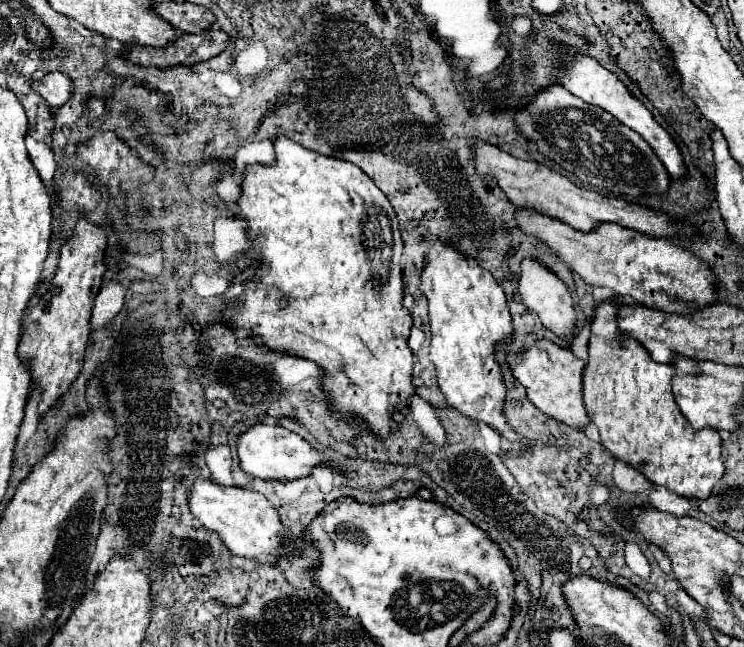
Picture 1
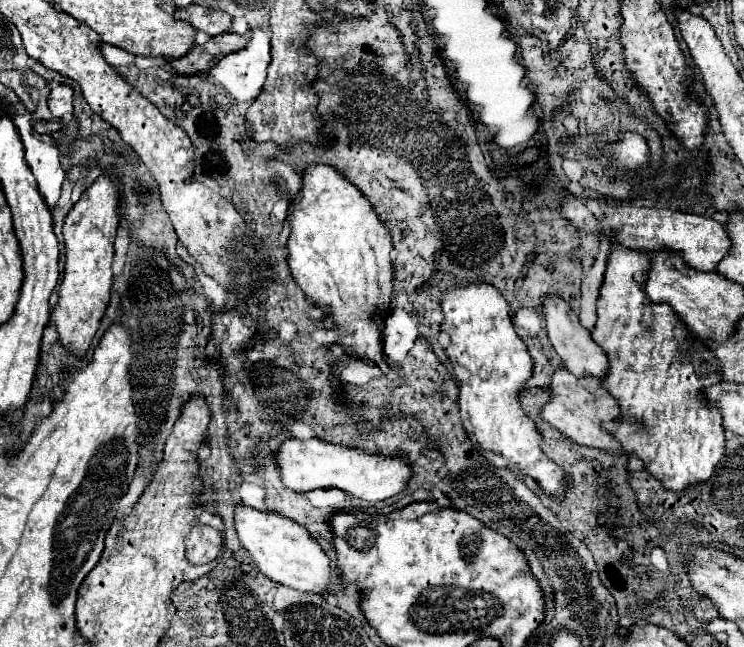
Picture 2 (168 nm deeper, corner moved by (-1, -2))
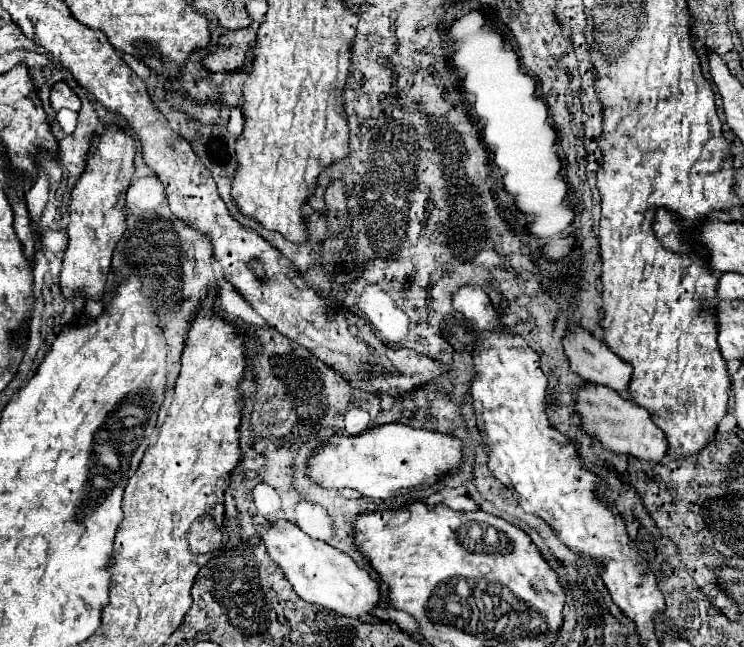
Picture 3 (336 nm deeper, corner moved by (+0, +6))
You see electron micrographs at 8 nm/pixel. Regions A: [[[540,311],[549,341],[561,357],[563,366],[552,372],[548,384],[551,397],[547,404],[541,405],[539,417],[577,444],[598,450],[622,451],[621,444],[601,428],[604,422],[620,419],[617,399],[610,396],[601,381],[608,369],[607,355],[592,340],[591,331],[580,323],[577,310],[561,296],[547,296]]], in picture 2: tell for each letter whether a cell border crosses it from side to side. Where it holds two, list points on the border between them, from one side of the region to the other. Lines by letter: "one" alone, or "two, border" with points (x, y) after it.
A: two, border (563, 365), (577, 376), (587, 374), (600, 380)

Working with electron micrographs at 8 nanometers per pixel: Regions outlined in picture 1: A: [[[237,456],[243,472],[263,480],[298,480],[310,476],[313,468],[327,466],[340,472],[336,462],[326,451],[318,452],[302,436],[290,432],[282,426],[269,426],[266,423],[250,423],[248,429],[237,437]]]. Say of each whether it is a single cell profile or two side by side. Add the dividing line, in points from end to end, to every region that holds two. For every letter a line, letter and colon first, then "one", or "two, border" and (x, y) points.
A: one

